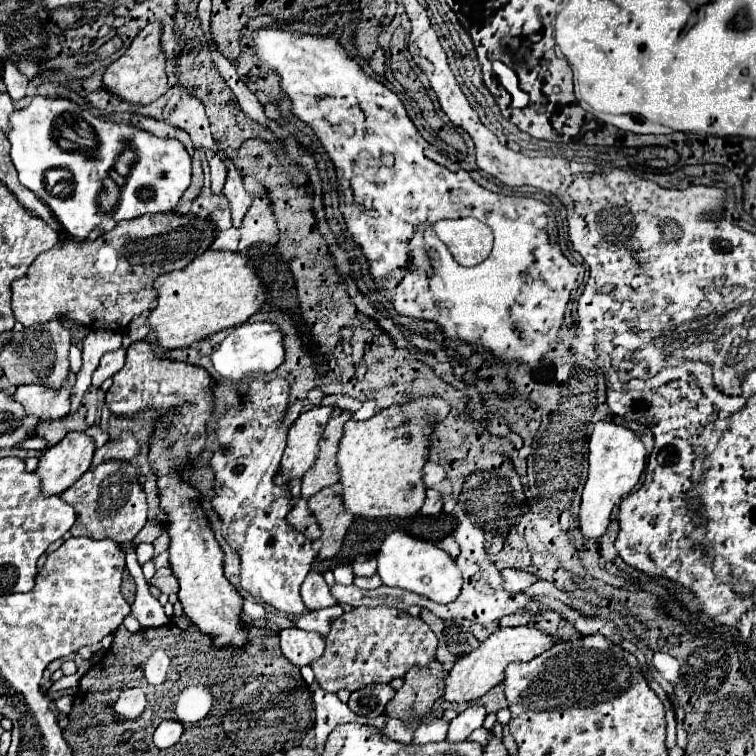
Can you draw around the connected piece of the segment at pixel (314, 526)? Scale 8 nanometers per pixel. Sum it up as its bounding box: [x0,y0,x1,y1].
[287,499,321,539]

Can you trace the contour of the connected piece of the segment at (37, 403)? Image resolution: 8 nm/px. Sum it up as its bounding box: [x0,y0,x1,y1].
[15,371,75,419]

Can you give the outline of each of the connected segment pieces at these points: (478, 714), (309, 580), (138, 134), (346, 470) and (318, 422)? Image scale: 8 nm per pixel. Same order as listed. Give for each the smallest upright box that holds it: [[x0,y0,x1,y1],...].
[[447,705,485,741],[301,571,337,609],[9,97,191,239],[337,397,451,517],[277,407,335,483]]

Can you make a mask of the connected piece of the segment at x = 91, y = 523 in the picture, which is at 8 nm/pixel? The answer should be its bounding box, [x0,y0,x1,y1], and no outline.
[61,459,147,543]

